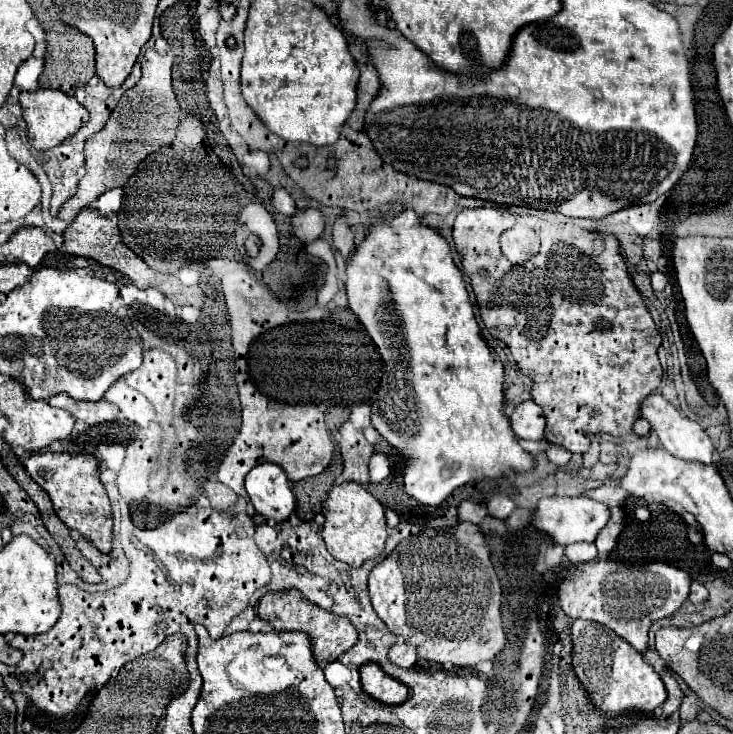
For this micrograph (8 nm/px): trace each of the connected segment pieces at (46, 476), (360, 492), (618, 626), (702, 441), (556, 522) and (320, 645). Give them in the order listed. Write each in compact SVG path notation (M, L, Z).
M36 452L22 462L28 474L50 496L54 512L68 526L88 538L102 554L112 552L112 508L108 494L100 482L98 460L92 454L68 454L68 452Z
M342 484L338 490L330 490L328 502L324 502L322 514L326 518L322 526L322 538L328 552L346 562L352 568L358 568L364 560L378 558L384 552L384 542L388 538L388 526L384 518L384 506L360 484Z
M592 560L570 568L558 586L560 606L566 616L572 620L586 618L600 622L642 654L648 650L650 626L656 620L674 614L688 598L688 592L690 576L684 570L668 566L664 562L620 564L612 560Z
M650 394L642 402L642 418L646 418L652 424L662 446L670 454L674 454L676 458L688 460L688 462L700 462L700 464L712 464L714 462L714 446L712 446L712 440L708 438L708 434L702 430L702 426L694 420L688 420L678 408L674 408L660 394Z
M552 496L542 498L538 502L538 508L534 512L534 526L544 530L554 538L556 544L572 544L572 542L594 542L598 532L606 526L610 518L608 506L596 500L590 500L586 496L566 498L566 496Z
M282 590L282 592L268 592L258 602L258 616L268 620L274 630L302 630L312 638L312 650L318 664L330 664L340 654L350 650L358 642L356 626L344 616L332 614L312 602L306 602L306 598L296 590Z

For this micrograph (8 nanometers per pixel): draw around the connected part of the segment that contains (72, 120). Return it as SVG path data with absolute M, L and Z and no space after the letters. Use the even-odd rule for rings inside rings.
M38 88L34 92L20 92L20 106L28 126L28 140L36 150L48 150L58 146L62 140L74 136L80 126L88 122L88 110L78 104L78 100L62 90L44 90Z

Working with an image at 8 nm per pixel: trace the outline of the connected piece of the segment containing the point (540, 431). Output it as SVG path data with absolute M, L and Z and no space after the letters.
M526 400L514 408L508 416L512 432L522 440L542 440L544 438L544 414L538 404Z

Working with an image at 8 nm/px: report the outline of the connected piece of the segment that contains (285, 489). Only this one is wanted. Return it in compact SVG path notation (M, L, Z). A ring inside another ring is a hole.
M258 464L246 476L246 492L258 514L276 522L288 520L296 498L284 470L276 464Z

